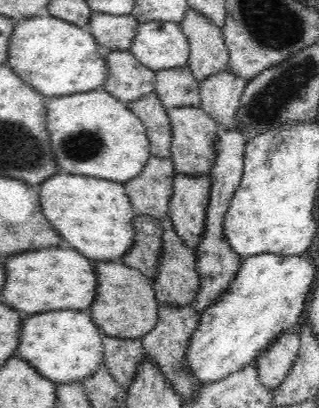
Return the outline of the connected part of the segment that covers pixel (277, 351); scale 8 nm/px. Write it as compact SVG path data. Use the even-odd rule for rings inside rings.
M282 334L280 338L262 351L256 358L260 384L276 391L288 376L300 346L299 334Z

